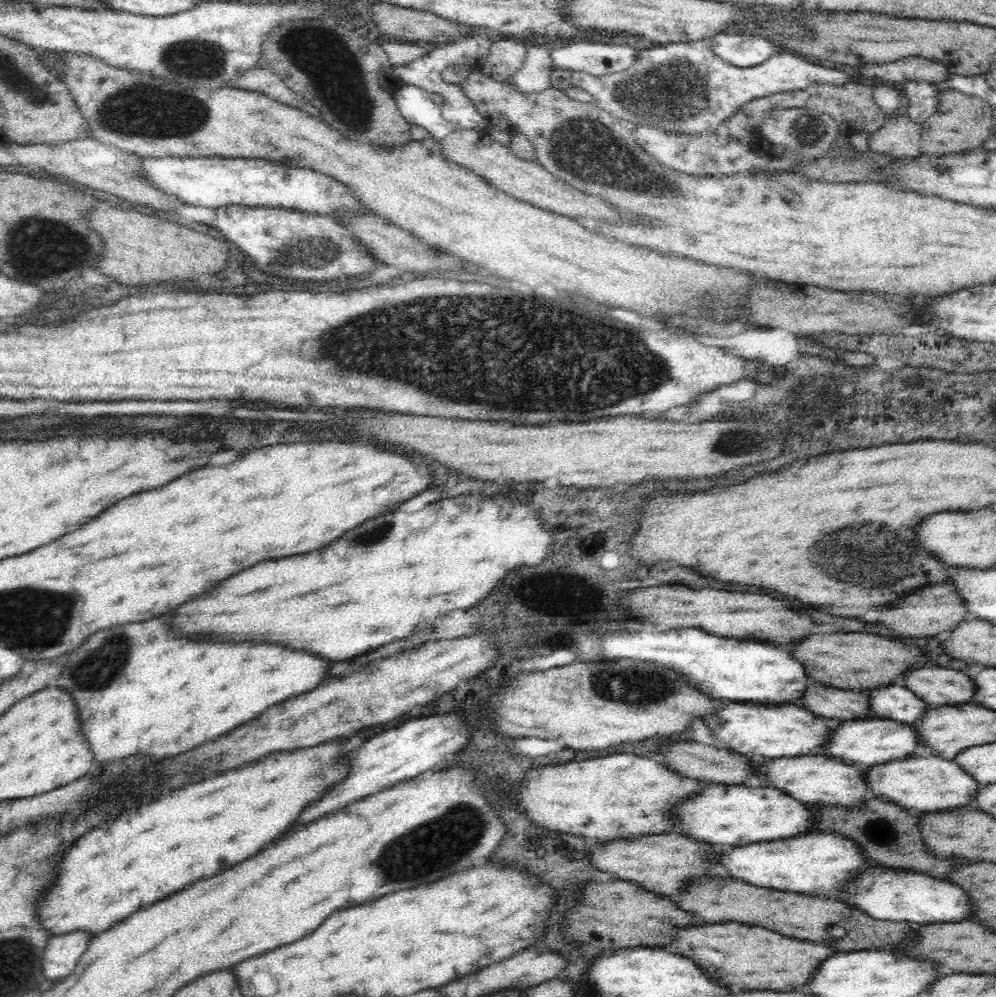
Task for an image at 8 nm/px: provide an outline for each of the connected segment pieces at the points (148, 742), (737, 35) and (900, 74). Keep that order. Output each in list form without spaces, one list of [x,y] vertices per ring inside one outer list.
[[[154,618],[140,624],[112,626],[92,634],[80,648],[68,654],[62,668],[54,685],[64,688],[74,698],[78,706],[78,731],[88,741],[94,763],[105,765],[126,758],[150,758],[145,760],[150,764],[212,742],[256,718],[270,706],[314,690],[318,680],[328,672],[328,660],[262,642],[196,644],[184,636],[172,634],[164,620]]]
[[[739,31],[722,32],[713,49],[724,62],[747,69],[776,54],[775,45],[766,37]]]
[[[908,57],[881,65],[860,65],[857,67],[865,76],[876,76],[880,80],[892,82],[906,82],[906,80],[942,82],[949,74],[948,67],[924,57]]]

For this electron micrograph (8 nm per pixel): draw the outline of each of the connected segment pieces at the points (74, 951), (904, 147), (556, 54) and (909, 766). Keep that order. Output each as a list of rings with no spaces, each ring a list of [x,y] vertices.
[[[82,931],[50,937],[42,956],[44,976],[48,980],[58,980],[71,975],[91,939],[90,933]]]
[[[903,114],[888,117],[880,130],[869,134],[868,144],[880,155],[910,160],[922,154],[920,139],[921,126]]]
[[[574,41],[550,47],[550,59],[554,69],[586,72],[599,77],[628,70],[641,57],[641,52],[626,44]]]
[[[936,755],[929,758],[906,756],[891,760],[886,765],[872,766],[864,772],[864,781],[869,797],[882,798],[905,810],[915,812],[934,812],[969,806],[979,786],[952,759],[946,760]]]

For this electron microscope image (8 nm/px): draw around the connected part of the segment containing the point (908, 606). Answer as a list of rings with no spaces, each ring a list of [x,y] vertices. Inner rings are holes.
[[[942,584],[942,586],[924,588],[914,596],[892,602],[890,608],[882,610],[880,624],[900,636],[932,636],[944,630],[952,630],[954,624],[958,624],[964,618],[964,612],[966,605],[956,593],[956,589],[952,585]]]

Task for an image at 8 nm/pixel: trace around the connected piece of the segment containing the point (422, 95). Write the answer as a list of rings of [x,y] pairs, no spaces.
[[[400,83],[394,92],[394,102],[411,125],[422,126],[428,130],[430,139],[440,142],[452,128],[441,113],[441,106],[430,98],[430,93],[413,84]]]

